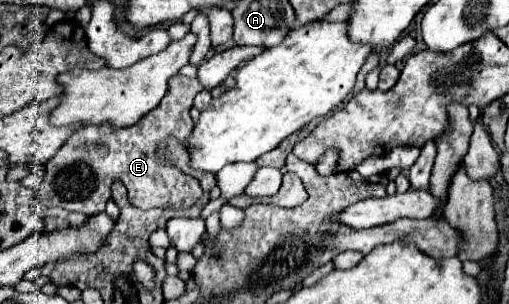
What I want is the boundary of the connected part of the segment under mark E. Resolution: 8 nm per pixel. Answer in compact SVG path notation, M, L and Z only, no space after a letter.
M175 74L169 80L169 90L163 102L159 102L159 106L151 110L147 118L135 122L135 126L123 126L123 130L115 130L115 126L87 126L85 130L77 130L45 166L45 178L39 188L39 198L43 204L59 206L69 212L81 212L85 216L99 214L105 210L105 204L111 198L113 182L119 180L125 184L131 204L141 210L191 208L203 194L201 184L183 174L163 156L163 140L175 138L181 146L189 144L189 136L195 126L189 110L199 90L203 90L203 86L197 78Z

